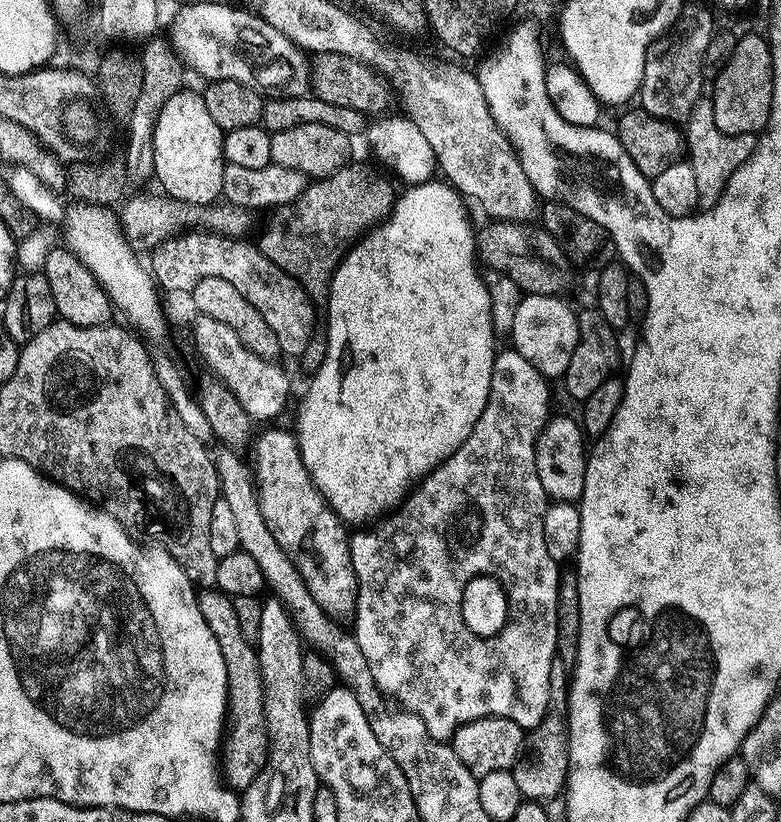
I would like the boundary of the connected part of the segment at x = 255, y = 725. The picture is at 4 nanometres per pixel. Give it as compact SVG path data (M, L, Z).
M204 590L199 593L202 618L206 618L206 626L210 626L210 634L214 634L218 642L218 650L222 650L222 662L226 662L226 678L228 679L228 711L230 729L226 734L226 752L228 761L223 761L222 776L233 789L243 790L258 778L258 774L268 761L268 731L266 730L266 714L264 713L264 683L260 669L260 653L257 645L246 642L242 634L241 624L234 614L233 597L219 590Z

